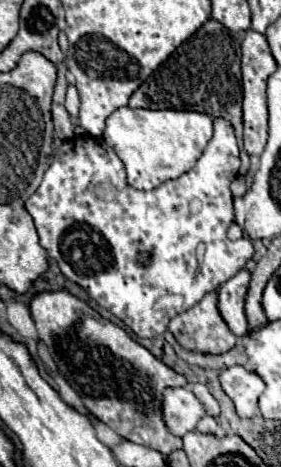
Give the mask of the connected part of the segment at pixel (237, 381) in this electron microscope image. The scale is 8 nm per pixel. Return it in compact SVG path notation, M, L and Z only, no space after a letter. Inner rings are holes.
M231 366L221 372L219 380L241 418L253 418L259 412L257 398L263 394L265 382L257 372L247 370L245 366Z

